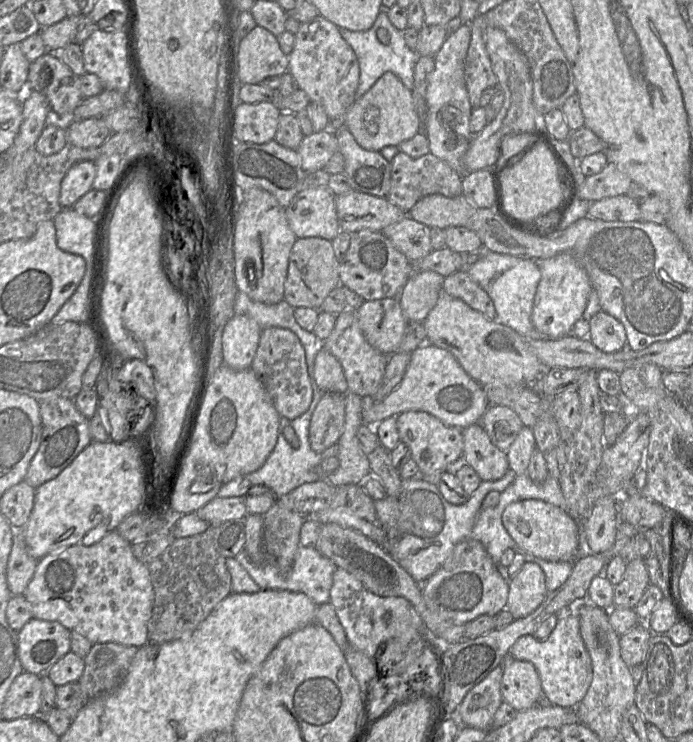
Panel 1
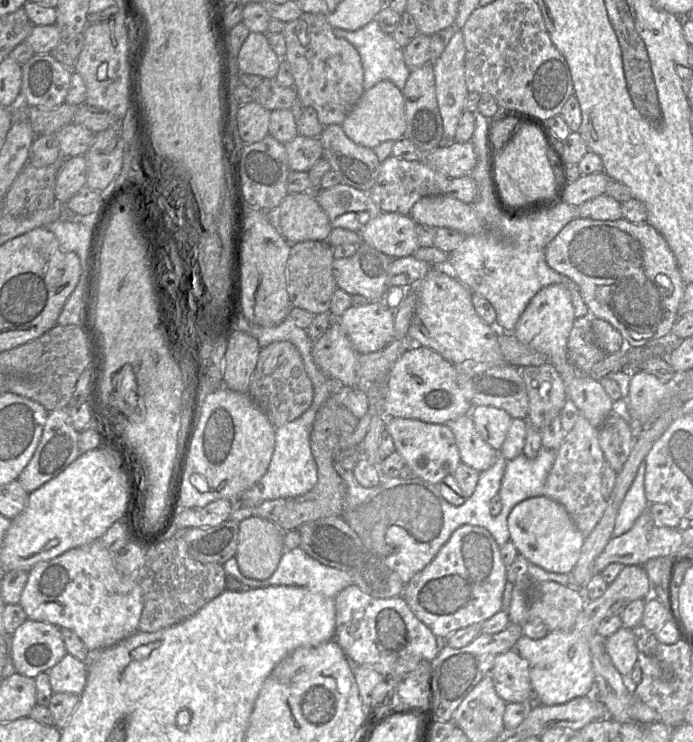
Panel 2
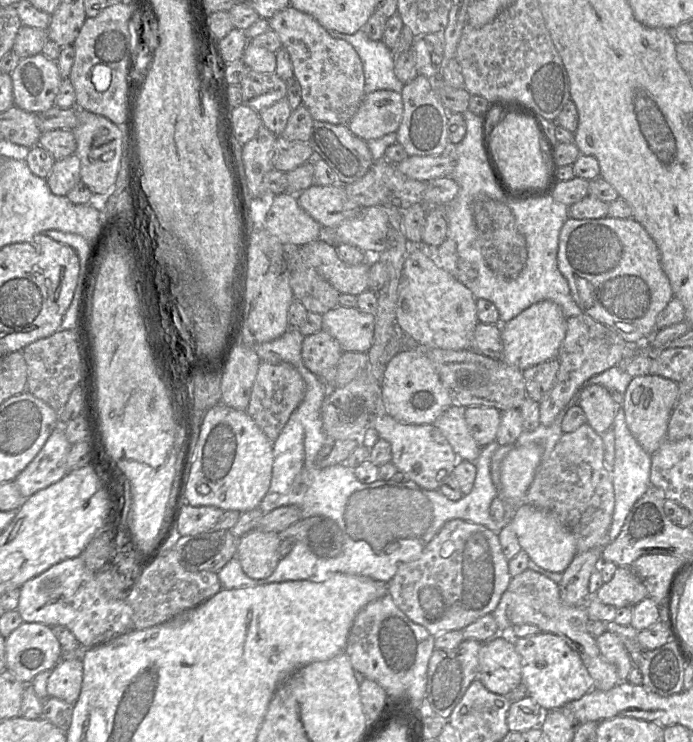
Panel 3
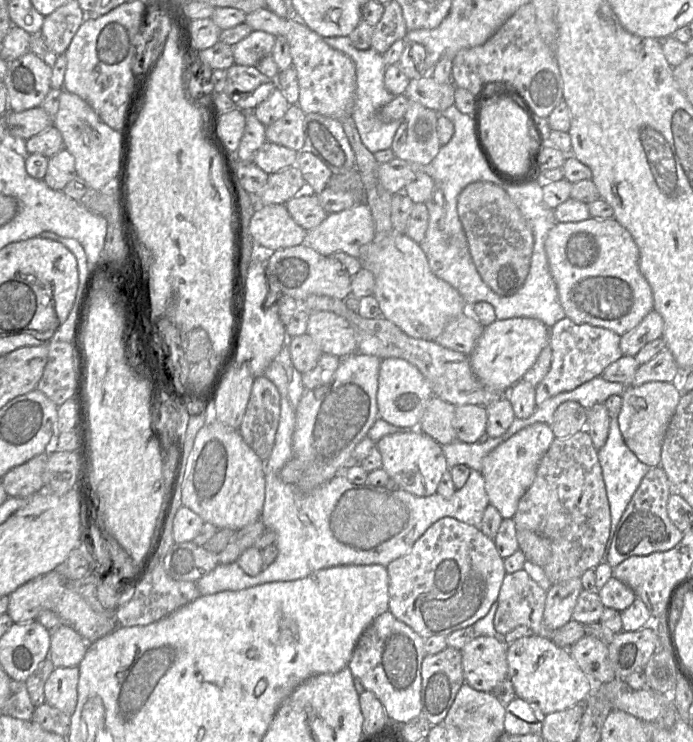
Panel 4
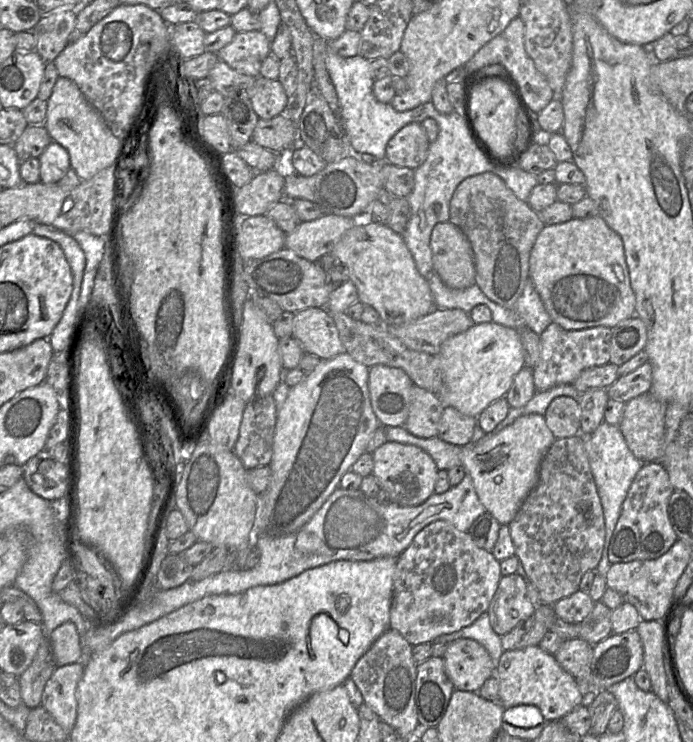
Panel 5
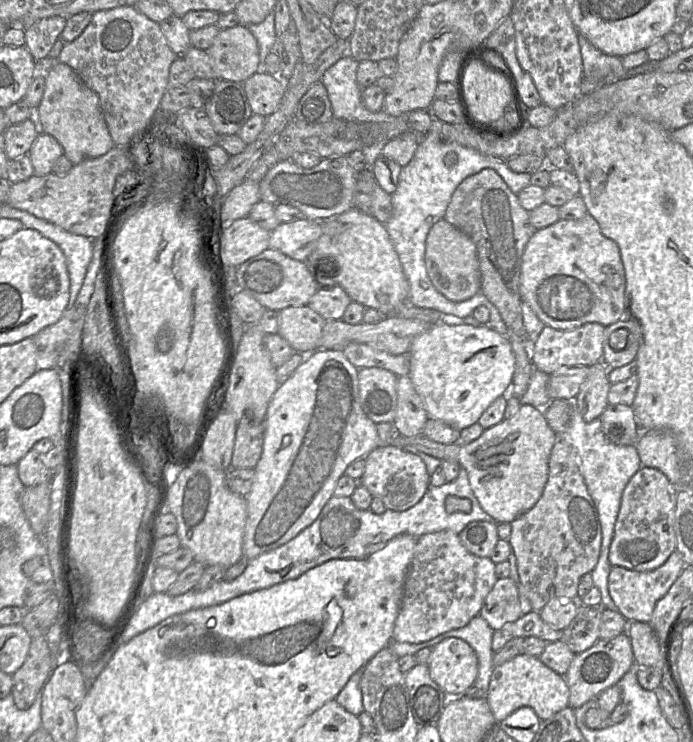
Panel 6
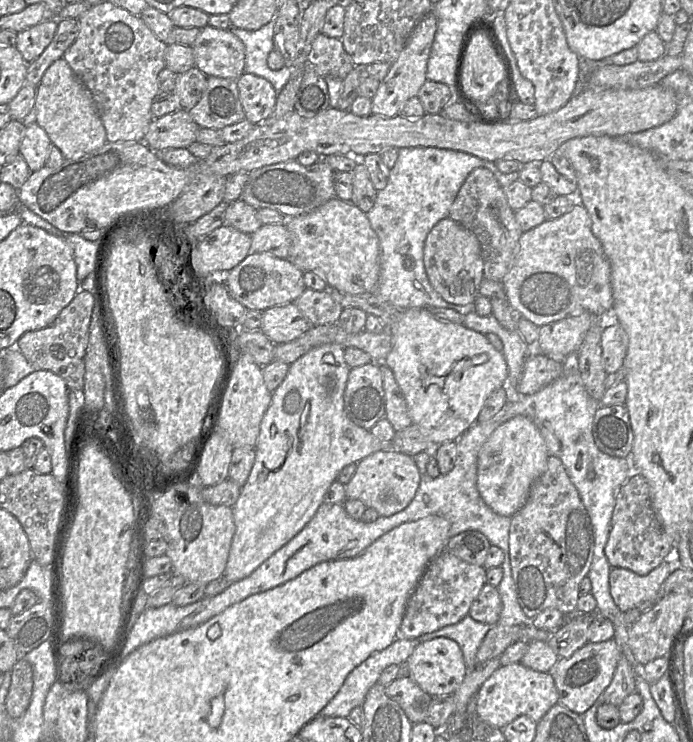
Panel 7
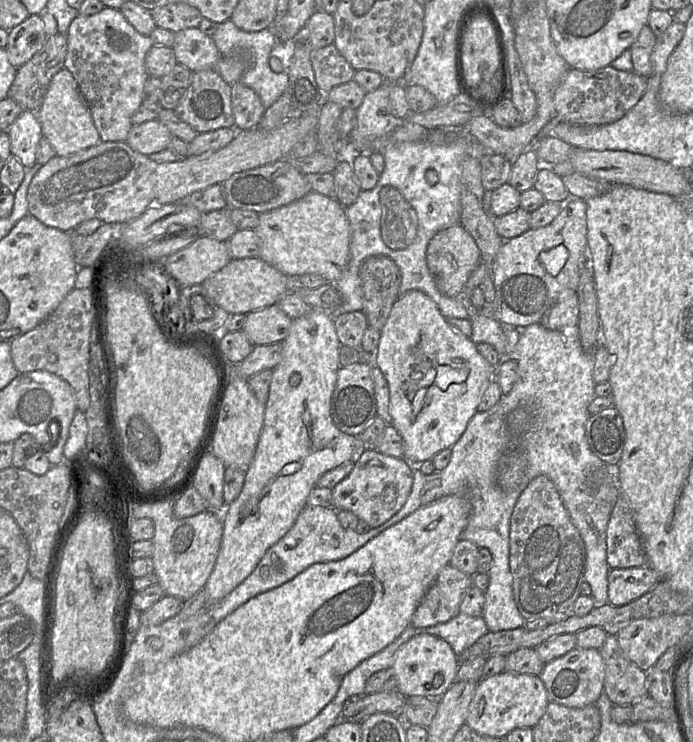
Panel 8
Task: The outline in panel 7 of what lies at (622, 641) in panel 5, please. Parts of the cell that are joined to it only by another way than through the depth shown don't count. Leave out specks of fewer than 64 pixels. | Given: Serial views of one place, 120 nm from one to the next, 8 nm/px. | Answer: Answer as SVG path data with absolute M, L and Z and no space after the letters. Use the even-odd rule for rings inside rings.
M613 638L598 643L588 642L575 651L571 657L559 659L548 671L559 694L558 703L582 715L609 686L620 657L619 645Z

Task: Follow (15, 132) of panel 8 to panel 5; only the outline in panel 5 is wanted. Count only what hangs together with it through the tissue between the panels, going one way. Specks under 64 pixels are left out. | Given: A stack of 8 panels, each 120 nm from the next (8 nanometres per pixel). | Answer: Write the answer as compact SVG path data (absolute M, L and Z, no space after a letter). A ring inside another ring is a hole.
M52 141L38 158L41 182L45 184L59 182L71 167L67 149L56 141Z

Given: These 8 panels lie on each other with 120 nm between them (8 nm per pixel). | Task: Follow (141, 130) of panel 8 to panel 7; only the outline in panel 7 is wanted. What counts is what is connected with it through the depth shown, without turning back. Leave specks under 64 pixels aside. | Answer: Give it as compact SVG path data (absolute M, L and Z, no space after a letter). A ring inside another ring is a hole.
M179 109L150 123L144 143L154 152L167 149L187 148L196 142L198 124L185 109Z

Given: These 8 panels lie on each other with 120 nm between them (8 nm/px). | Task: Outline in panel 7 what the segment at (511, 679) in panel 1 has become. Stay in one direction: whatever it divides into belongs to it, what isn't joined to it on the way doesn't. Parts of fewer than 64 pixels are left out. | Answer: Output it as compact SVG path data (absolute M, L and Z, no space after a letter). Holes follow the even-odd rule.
M438 637L417 646L407 659L407 666L411 679L431 696L452 695L462 684L467 674L461 648L457 642L445 637Z

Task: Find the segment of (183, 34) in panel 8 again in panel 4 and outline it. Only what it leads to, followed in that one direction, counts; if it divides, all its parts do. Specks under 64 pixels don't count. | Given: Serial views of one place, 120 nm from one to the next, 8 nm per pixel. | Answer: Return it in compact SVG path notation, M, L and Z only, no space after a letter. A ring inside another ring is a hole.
M252 31L247 37L231 46L234 63L242 66L256 66L265 56L271 55L275 36L264 31Z

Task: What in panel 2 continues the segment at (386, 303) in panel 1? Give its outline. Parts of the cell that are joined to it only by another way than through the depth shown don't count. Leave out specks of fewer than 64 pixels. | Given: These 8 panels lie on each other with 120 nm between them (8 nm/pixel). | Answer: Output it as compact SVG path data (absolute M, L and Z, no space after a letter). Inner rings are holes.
M383 301L349 307L337 320L346 332L352 347L359 353L377 352L395 339L394 312Z

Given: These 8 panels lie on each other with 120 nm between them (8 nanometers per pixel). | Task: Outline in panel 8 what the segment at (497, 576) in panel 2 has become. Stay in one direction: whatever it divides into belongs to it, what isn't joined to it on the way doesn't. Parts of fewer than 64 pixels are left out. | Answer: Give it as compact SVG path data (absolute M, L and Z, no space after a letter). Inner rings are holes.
M448 564L438 574L416 608L411 625L417 628L445 623L460 612L466 591L474 586L472 577Z

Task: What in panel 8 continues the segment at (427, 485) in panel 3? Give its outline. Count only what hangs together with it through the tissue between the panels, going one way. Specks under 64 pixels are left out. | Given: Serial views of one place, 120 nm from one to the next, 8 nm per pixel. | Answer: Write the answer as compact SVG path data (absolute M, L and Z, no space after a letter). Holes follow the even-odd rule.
M361 449L352 461L352 471L332 489L332 507L351 511L370 528L378 527L405 504L412 489L413 465L404 457L388 456L376 449Z

